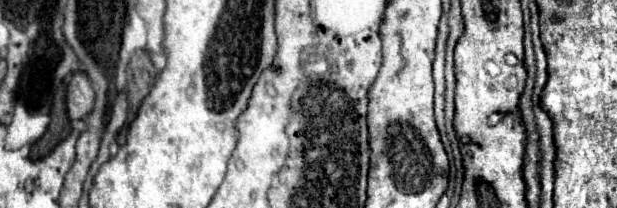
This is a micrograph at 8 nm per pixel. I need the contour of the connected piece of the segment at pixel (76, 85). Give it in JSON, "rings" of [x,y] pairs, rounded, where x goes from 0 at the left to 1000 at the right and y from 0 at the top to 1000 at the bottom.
{"rings":[[[126,341],[117,361],[110,418],[107,418],[107,524],[113,572],[133,572],[139,563],[152,514],[152,428],[146,380]]]}

